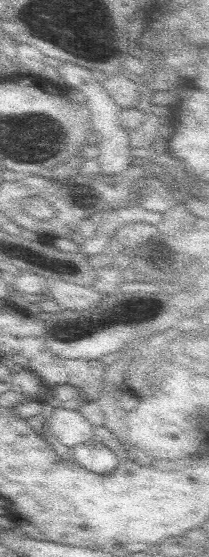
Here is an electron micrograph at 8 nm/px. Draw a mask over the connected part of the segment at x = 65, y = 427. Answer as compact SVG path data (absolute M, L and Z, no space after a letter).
M54 408L50 412L50 419L46 426L54 436L69 448L94 440L96 422L83 417L79 410Z

